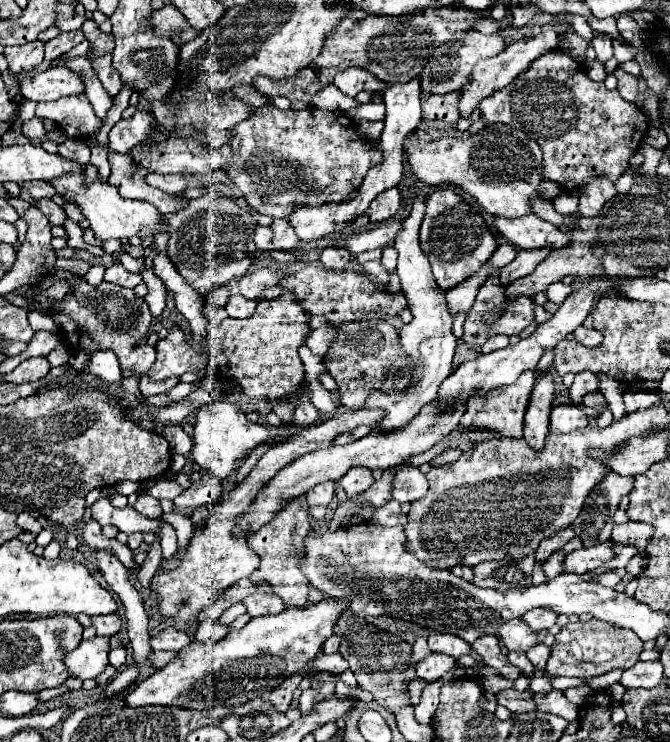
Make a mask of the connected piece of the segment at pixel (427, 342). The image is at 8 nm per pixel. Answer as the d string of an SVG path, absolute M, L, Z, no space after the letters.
M418 198L412 206L410 216L404 220L400 234L394 240L394 248L398 250L396 272L398 272L398 278L402 282L402 294L406 296L408 308L414 314L414 320L400 328L400 346L406 352L408 360L412 362L410 368L414 372L420 372L420 374L416 374L404 390L398 390L398 392L374 390L366 398L364 410L378 408L384 412L382 420L378 420L372 426L372 430L378 430L382 434L392 432L392 430L412 422L412 418L420 412L420 406L426 406L426 402L432 402L438 396L440 382L452 372L452 356L454 356L454 348L456 348L456 336L450 330L452 328L452 316L446 310L444 290L440 290L436 286L432 270L430 270L430 262L418 244L418 230L420 230L420 222L424 218L424 208L426 208L424 200Z

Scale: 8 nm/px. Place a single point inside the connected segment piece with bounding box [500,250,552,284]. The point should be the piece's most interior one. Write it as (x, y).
(526, 260)

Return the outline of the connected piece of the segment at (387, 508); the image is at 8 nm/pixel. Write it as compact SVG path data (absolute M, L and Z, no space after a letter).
M390 500L388 504L384 504L382 508L378 508L370 522L376 522L382 528L390 528L390 526L404 526L406 524L406 514L400 512L400 504L396 500Z

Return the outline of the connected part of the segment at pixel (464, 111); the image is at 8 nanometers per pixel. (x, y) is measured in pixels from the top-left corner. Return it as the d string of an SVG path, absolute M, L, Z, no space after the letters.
M560 24L546 26L538 36L532 36L532 38L522 38L522 40L516 40L512 44L508 44L498 56L492 56L492 58L486 58L482 62L476 64L476 68L472 70L472 76L470 76L470 82L462 88L462 100L460 100L460 116L470 116L476 106L480 104L482 98L486 98L490 92L494 90L500 90L504 86L508 86L514 78L518 78L524 70L528 70L528 66L540 58L540 54L546 54L550 50L556 50L558 48L558 34L562 30L563 26Z

